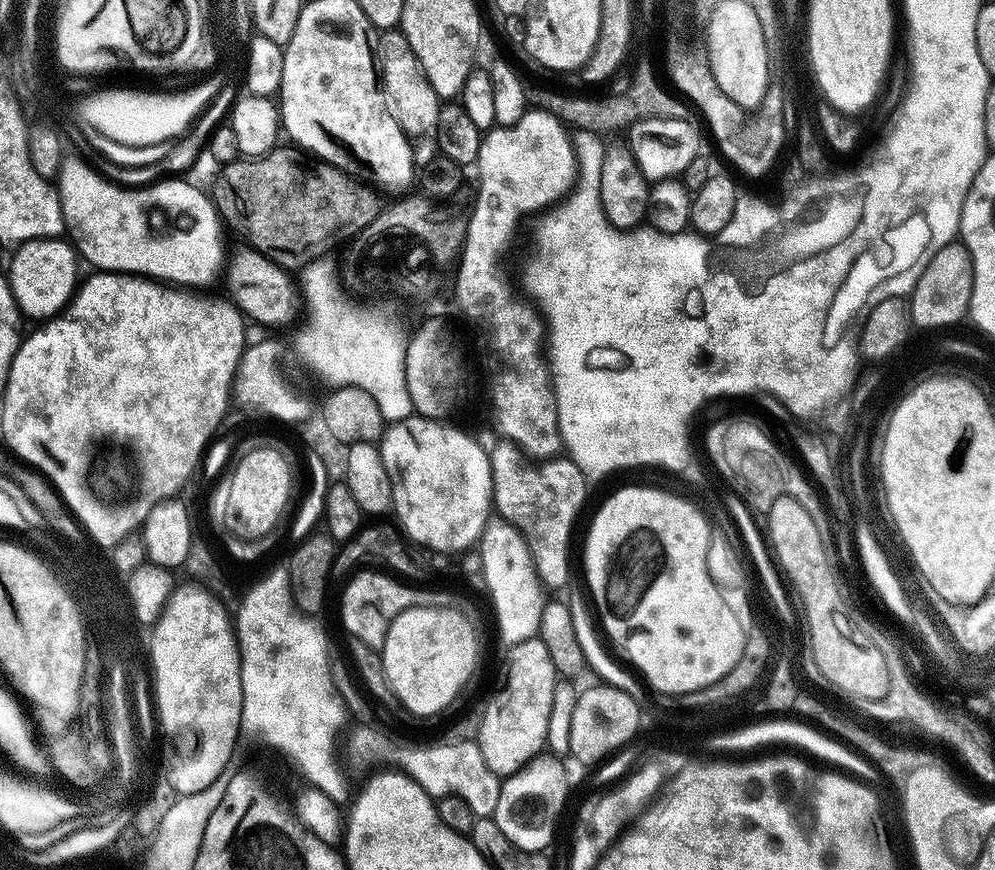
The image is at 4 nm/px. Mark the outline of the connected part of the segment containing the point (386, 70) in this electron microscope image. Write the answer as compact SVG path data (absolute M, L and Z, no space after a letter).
M384 30L376 40L376 58L380 86L384 93L384 101L402 134L408 139L412 148L412 159L417 165L430 162L430 158L438 155L436 147L436 130L438 114L442 103L441 97L430 86L414 50L410 50L410 42L406 42L404 33L399 30Z

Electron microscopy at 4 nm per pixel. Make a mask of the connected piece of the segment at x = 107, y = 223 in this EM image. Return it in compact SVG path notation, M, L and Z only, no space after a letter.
M65 155L54 177L60 200L64 232L77 253L102 272L135 274L172 286L204 286L217 279L224 264L220 244L220 220L216 208L204 192L199 192L184 178L164 178L147 186L121 186L101 176L83 155Z

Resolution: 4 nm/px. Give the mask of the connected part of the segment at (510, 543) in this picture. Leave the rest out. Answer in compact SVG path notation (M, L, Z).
M489 519L484 525L484 532L480 535L478 551L484 567L482 580L488 587L489 601L491 605L500 609L501 623L494 626L495 631L504 628L504 636L508 640L526 642L533 639L540 630L540 618L546 603L546 589L538 578L524 535L505 520Z

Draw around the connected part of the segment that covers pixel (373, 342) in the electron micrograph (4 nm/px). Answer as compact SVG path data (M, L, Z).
M329 258L311 260L305 264L298 278L298 292L302 297L302 316L304 321L296 328L292 336L292 348L296 356L317 376L325 380L332 388L357 388L366 390L374 402L378 402L378 410L385 421L404 420L413 415L408 387L404 381L404 350L406 332L400 329L396 316L392 312L384 312L380 304L359 304L344 293L340 280L336 277L336 264Z

